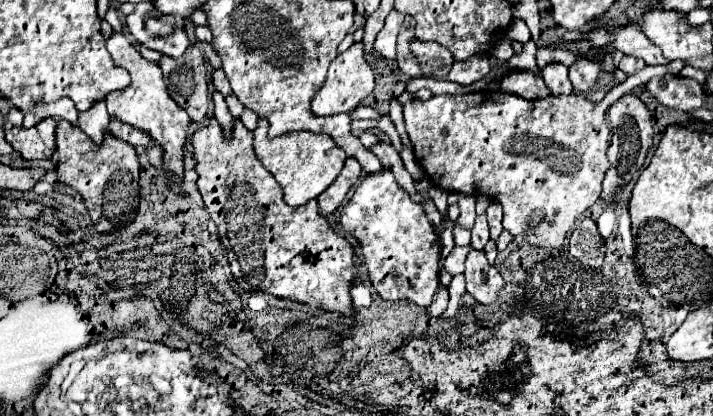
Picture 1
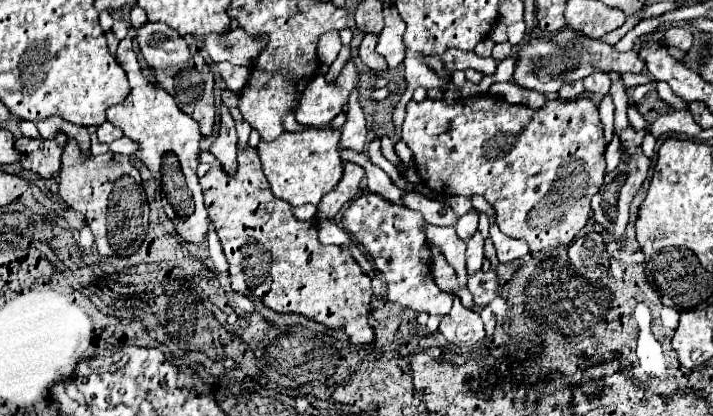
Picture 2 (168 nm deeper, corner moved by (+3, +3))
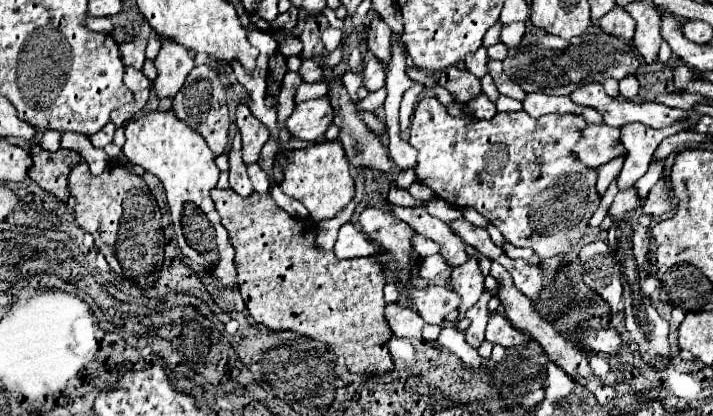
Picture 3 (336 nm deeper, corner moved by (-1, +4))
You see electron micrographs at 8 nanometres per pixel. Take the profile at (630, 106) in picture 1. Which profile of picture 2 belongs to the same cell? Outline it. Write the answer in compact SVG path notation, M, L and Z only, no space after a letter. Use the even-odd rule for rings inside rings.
M620 147L620 165L604 177L604 183L600 187L600 193L596 193L592 197L594 221L600 223L604 229L608 229L616 239L622 239L624 237L624 229L628 225L628 205L630 205L634 193L644 183L644 179L648 175L648 167L650 167L650 159L642 153L640 147L632 155L624 147Z

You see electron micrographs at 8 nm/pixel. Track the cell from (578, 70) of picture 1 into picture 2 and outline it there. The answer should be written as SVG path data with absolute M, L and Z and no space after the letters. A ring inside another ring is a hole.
M592 73L592 75L584 77L582 81L584 81L584 89L588 89L590 93L606 95L610 89L610 79L606 73Z

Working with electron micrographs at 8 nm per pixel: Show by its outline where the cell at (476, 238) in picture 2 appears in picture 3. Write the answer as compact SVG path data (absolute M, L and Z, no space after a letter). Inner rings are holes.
M470 258L466 264L452 270L450 290L454 290L462 300L458 306L458 312L460 312L458 320L462 320L466 310L472 308L478 302L480 294L484 292L484 276L482 276L480 266L474 258Z

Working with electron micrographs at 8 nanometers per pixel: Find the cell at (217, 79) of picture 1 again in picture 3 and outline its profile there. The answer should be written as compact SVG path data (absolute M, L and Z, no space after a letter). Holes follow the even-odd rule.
M240 104L236 110L236 126L242 136L242 152L244 152L244 162L254 164L258 162L262 146L268 142L270 134L268 128L256 120L246 104Z

